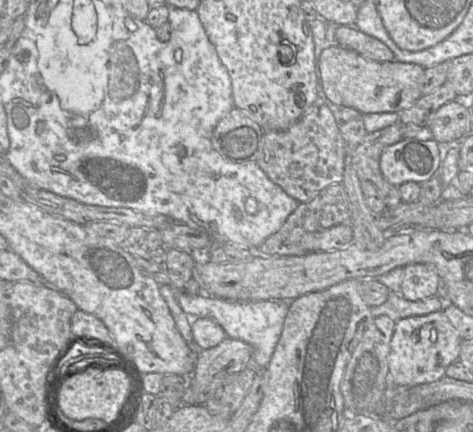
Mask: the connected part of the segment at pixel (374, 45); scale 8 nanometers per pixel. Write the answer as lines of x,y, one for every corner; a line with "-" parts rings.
338,26
335,40
364,58
377,62
395,61
392,51
378,39
359,31
354,26

